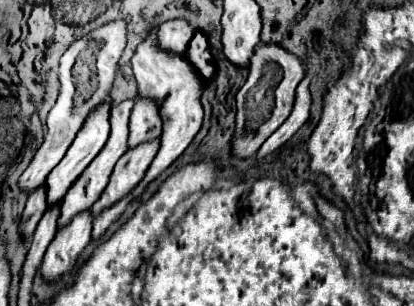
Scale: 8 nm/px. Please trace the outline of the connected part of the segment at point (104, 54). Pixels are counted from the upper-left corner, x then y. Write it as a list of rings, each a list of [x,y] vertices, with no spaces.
[[[116,18],[100,28],[94,28],[88,34],[82,34],[78,40],[74,40],[68,50],[60,58],[60,96],[54,104],[54,108],[48,112],[46,118],[46,134],[44,144],[38,148],[36,156],[32,158],[30,166],[20,176],[20,188],[32,192],[40,184],[44,184],[50,170],[62,160],[68,146],[72,144],[78,128],[86,120],[88,112],[104,102],[110,100],[108,92],[112,88],[112,80],[116,76],[116,64],[122,58],[122,52],[126,48],[126,20]]]

